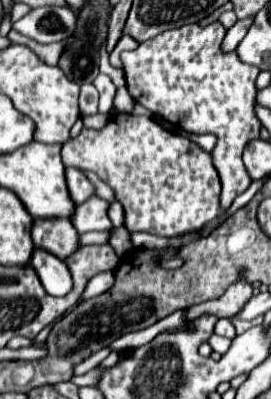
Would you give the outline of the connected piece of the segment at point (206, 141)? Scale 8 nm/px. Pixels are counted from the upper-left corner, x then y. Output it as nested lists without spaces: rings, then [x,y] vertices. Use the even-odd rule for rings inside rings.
[[[179,131],[179,133],[181,133],[181,135],[185,135],[185,137],[191,137],[191,141],[199,143],[205,151],[211,151],[211,149],[215,147],[215,143],[217,143],[215,135],[187,135],[187,133],[183,133],[183,131]]]

